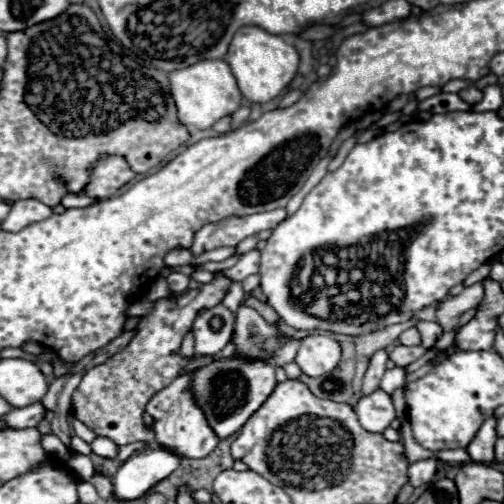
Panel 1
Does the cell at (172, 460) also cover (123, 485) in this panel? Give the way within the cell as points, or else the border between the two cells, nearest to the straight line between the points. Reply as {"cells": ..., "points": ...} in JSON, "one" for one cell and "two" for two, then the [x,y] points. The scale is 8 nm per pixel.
{"cells":"one","points":[[148,474]]}

